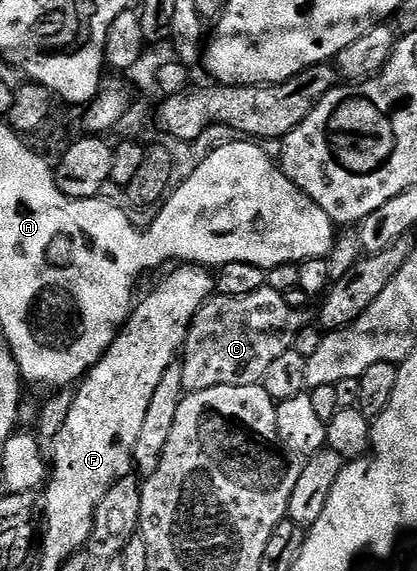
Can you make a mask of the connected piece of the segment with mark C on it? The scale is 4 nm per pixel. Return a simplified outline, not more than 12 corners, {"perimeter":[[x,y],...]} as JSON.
{"perimeter":[[268,287],[212,295],[187,331],[184,389],[260,383],[299,315]]}

